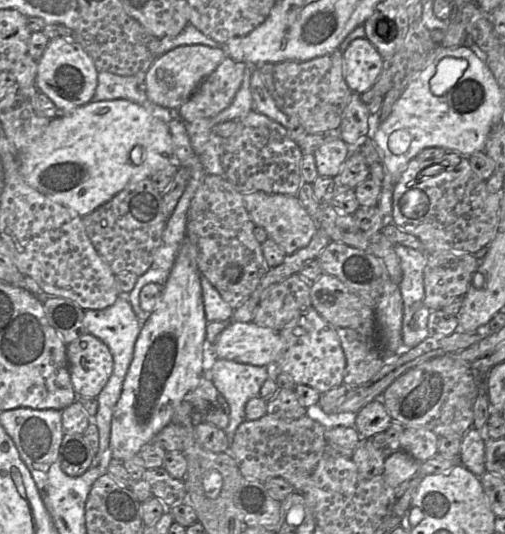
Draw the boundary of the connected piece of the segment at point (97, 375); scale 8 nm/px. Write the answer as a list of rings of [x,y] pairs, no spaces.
[[[86,332],[67,345],[71,382],[78,397],[97,398],[113,372],[108,346]]]

